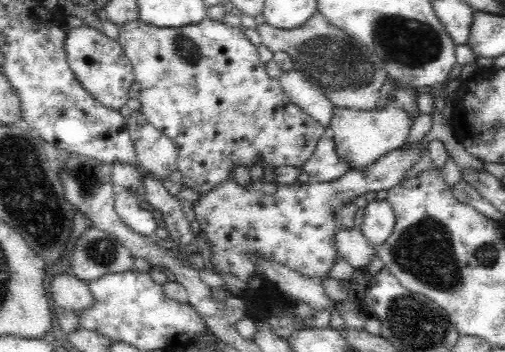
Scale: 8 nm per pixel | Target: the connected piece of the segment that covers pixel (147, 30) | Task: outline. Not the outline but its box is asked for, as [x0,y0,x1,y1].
[118,17,330,197]

